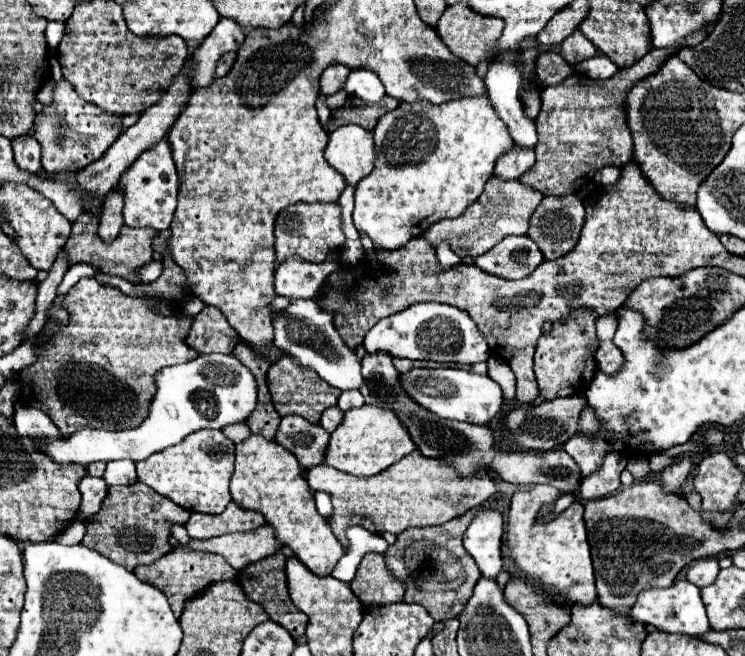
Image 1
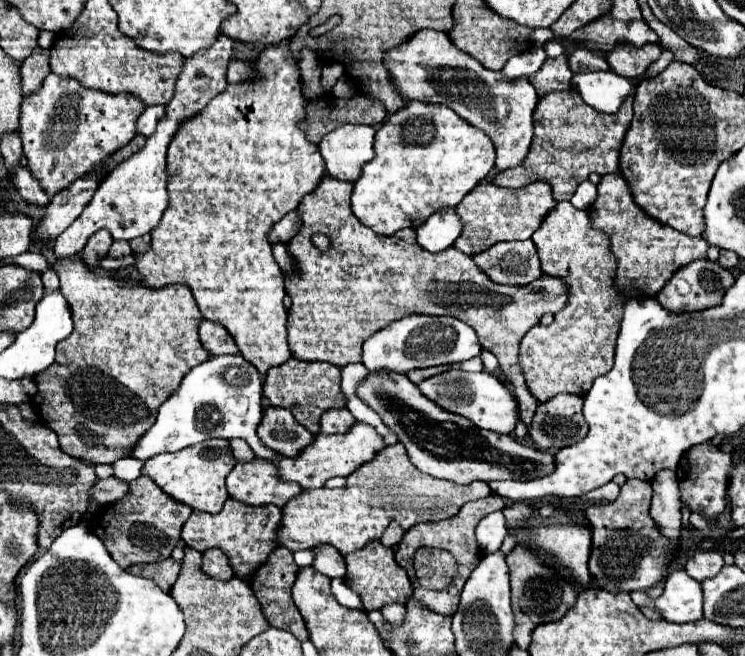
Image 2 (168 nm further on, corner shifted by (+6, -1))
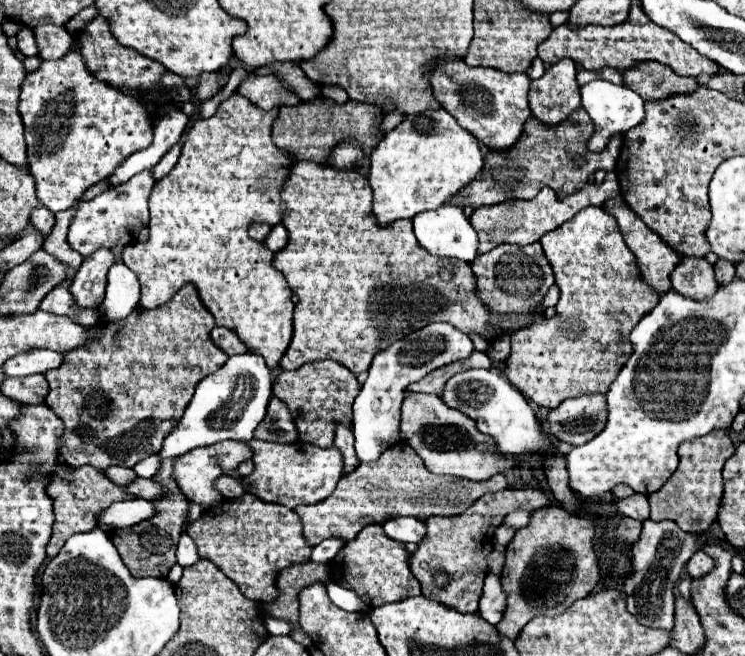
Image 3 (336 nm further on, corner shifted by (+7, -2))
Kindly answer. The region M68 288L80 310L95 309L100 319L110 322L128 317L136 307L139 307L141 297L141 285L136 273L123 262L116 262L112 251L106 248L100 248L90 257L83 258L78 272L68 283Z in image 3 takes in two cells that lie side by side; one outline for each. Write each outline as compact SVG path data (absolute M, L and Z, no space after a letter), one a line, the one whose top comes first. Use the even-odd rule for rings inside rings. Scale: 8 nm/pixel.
M106 248L83 258L78 272L68 283L70 294L80 310L99 310L105 299L108 272L115 262L112 251Z
M115 262L109 269L104 302L100 304L100 319L110 322L128 317L139 307L141 285L136 273L123 262Z

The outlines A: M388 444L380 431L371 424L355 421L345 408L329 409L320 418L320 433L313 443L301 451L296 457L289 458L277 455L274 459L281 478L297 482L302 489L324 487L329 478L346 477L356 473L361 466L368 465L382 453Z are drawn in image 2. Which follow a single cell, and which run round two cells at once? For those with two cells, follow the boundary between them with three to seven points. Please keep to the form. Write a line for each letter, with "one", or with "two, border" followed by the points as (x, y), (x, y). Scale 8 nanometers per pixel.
A: two, border (354, 420), (349, 428), (343, 432), (320, 433)

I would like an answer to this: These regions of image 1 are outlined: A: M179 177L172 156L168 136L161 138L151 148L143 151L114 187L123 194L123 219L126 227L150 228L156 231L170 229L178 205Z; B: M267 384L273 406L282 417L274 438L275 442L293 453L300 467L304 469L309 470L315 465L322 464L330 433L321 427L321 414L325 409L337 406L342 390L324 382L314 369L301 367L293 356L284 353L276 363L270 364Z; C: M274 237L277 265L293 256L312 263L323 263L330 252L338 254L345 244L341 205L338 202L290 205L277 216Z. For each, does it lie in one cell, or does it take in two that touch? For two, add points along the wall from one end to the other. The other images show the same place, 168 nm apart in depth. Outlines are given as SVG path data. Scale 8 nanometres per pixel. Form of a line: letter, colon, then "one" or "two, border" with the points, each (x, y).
A: one
B: two, border (282, 417), (285, 414), (299, 414), (308, 421), (319, 424)
C: one

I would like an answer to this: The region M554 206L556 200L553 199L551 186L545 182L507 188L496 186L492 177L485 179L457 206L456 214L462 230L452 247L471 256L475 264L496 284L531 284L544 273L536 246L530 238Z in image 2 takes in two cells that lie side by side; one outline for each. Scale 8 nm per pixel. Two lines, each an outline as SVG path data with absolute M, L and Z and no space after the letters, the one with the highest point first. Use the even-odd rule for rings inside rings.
M492 177L485 179L457 206L456 214L462 230L452 247L473 257L496 242L529 240L554 206L556 200L553 199L551 186L545 182L531 182L522 188L507 188L496 186Z
M531 239L496 242L472 258L496 284L526 286L544 274Z

